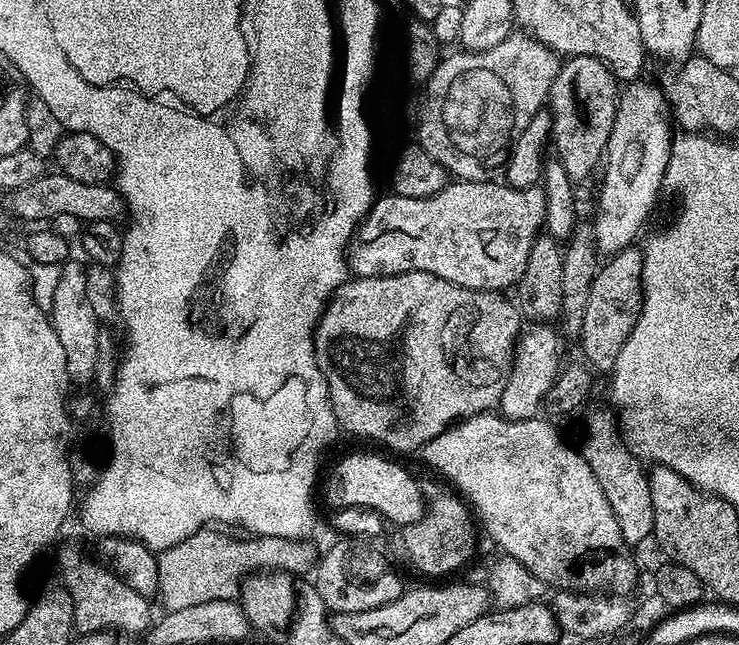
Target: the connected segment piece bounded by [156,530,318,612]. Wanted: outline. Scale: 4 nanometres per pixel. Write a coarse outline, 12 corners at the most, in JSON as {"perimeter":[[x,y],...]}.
{"perimeter":[[198,531],[159,553],[168,612],[236,600],[240,560],[311,573],[303,539]]}

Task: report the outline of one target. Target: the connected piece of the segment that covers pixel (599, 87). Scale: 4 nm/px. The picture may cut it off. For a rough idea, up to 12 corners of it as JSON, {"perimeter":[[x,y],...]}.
{"perimeter":[[570,56],[550,89],[551,143],[566,174],[597,171],[618,81]]}

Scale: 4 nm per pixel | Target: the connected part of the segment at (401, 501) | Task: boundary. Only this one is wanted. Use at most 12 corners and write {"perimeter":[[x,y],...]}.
{"perimeter":[[372,452],[344,456],[329,509],[368,508],[397,526],[424,513],[421,481]]}

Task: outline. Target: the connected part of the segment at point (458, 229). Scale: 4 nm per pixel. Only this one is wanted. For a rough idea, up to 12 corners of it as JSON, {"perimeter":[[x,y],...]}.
{"perimeter":[[450,182],[376,198],[353,277],[425,272],[503,293],[522,278],[543,187]]}

